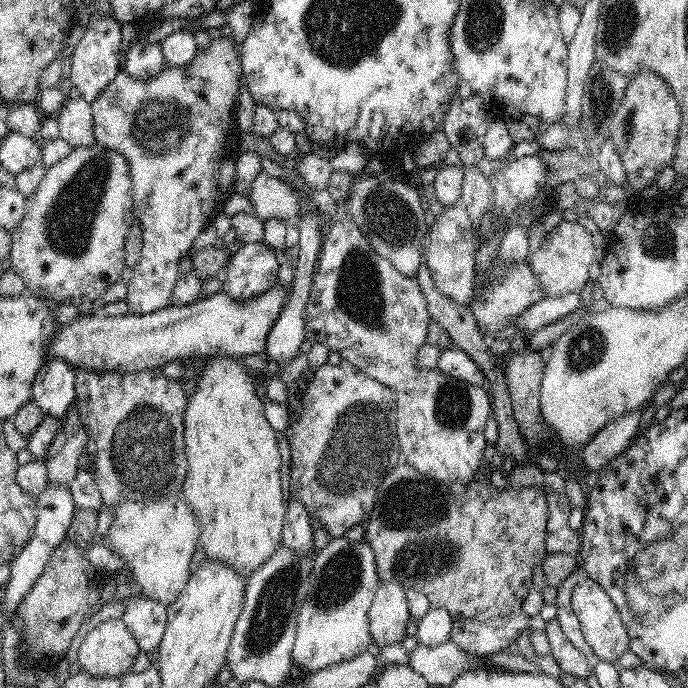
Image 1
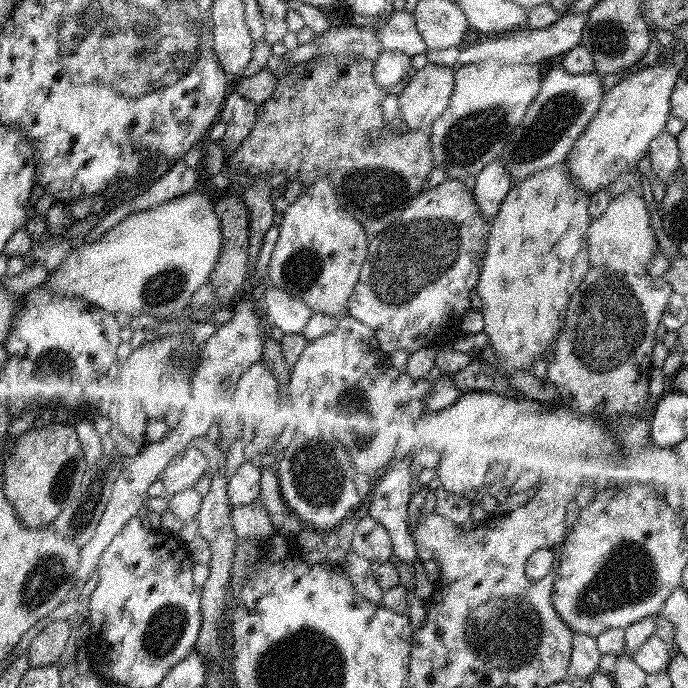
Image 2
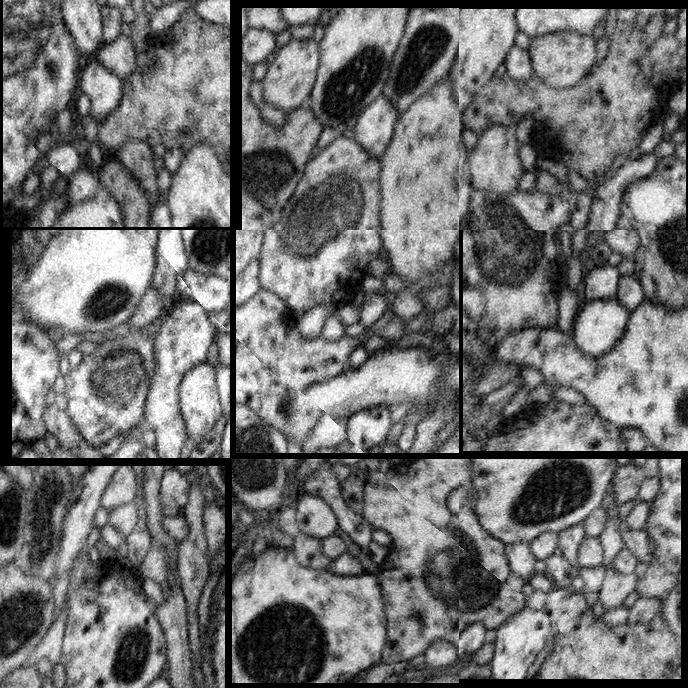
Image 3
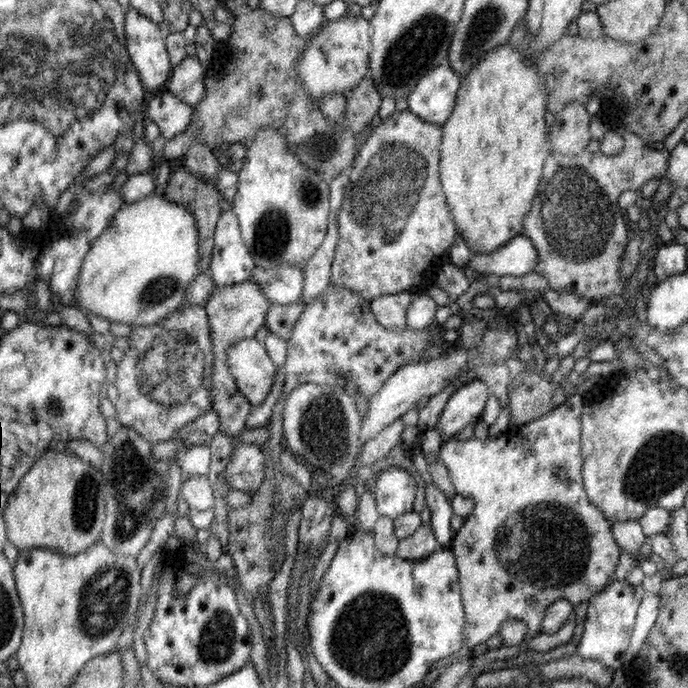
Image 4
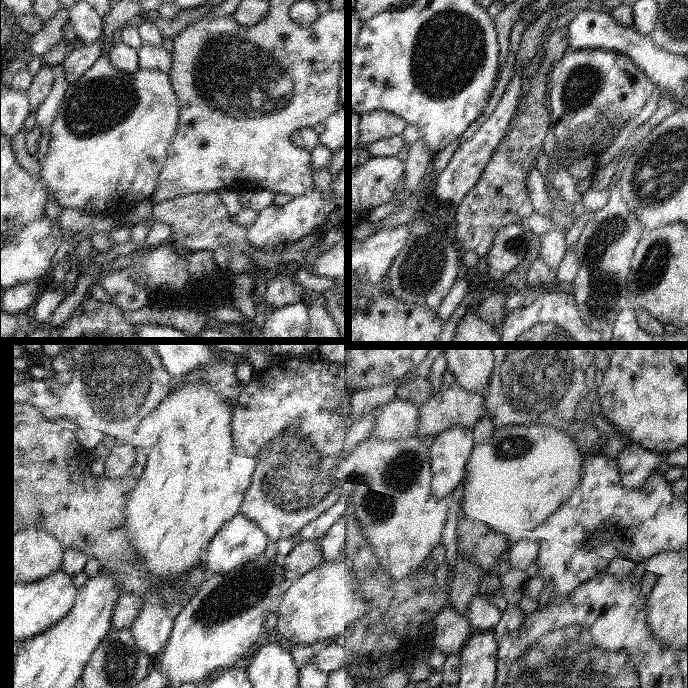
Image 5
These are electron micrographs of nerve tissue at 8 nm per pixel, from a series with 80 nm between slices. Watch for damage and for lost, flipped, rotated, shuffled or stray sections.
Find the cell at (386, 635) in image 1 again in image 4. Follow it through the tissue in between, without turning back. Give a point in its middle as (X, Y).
(335, 60)

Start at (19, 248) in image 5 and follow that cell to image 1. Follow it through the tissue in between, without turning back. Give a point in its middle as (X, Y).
(53, 390)

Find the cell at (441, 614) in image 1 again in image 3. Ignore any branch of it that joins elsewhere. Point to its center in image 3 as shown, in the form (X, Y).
(259, 45)

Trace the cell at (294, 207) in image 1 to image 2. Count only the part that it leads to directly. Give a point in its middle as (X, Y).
(487, 626)

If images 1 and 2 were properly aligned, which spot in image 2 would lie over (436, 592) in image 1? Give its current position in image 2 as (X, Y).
(373, 104)

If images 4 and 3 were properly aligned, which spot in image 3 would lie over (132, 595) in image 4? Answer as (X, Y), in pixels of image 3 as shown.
(54, 611)

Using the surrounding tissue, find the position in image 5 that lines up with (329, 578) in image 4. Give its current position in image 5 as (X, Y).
(470, 120)

